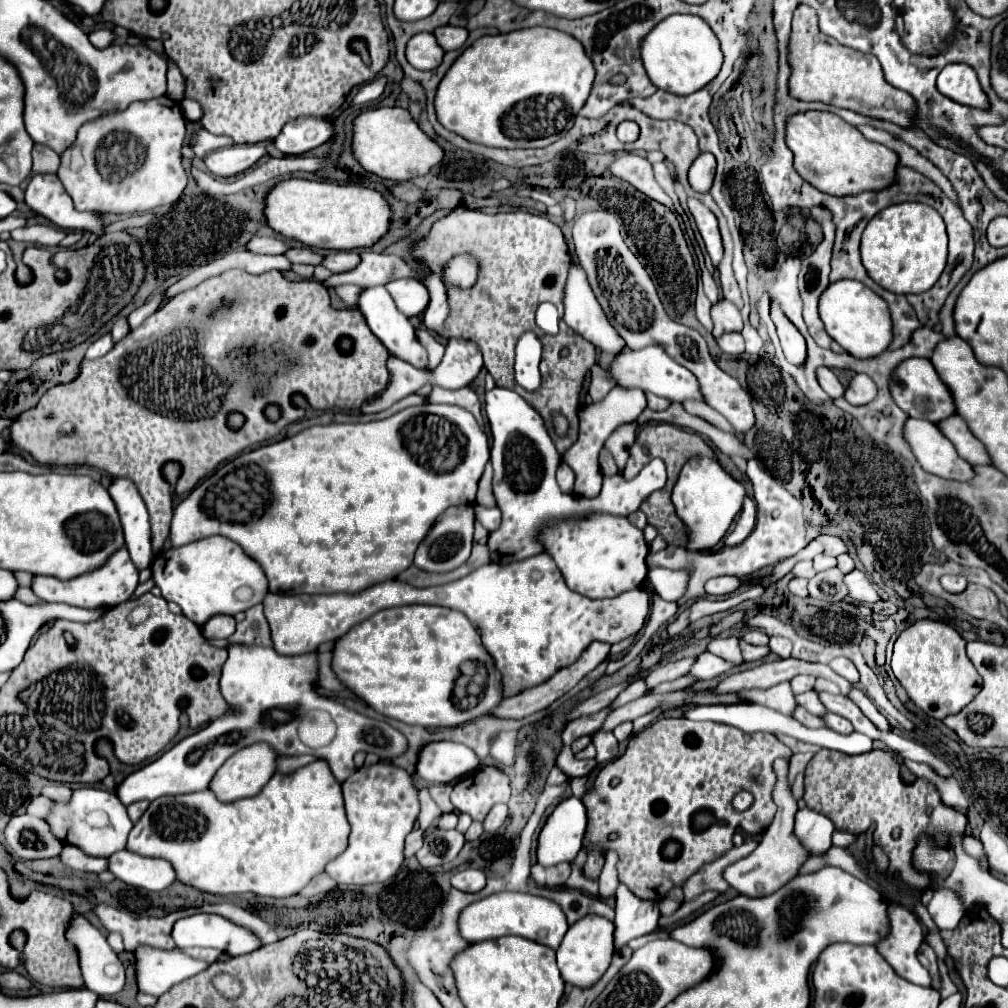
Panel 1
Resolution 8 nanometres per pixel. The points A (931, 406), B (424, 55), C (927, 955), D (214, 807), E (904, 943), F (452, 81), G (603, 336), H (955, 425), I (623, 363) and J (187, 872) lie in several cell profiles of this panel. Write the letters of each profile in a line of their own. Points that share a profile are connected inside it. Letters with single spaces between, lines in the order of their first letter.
A
B
C
D J
E
F
G
H
I

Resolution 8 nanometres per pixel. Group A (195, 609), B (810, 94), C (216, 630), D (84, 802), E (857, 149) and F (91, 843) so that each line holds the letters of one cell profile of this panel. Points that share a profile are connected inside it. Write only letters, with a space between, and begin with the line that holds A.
A
B
C
D F
E

